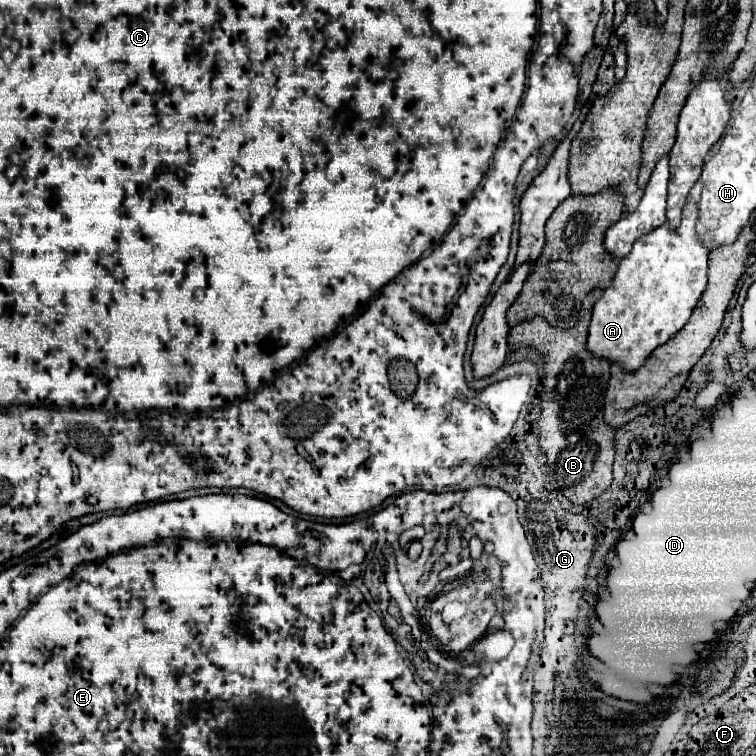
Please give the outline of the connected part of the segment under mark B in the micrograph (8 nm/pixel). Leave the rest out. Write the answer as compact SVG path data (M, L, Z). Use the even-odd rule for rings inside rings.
M594 289L584 297L580 319L576 327L564 331L552 327L544 317L532 317L510 329L510 347L532 345L544 353L546 381L542 393L542 415L540 427L540 449L548 457L550 487L560 491L572 503L588 503L604 493L612 483L612 461L614 461L614 435L616 429L604 423L604 391L610 379L610 359L592 355L586 349L588 323L594 301L602 295L602 289Z

